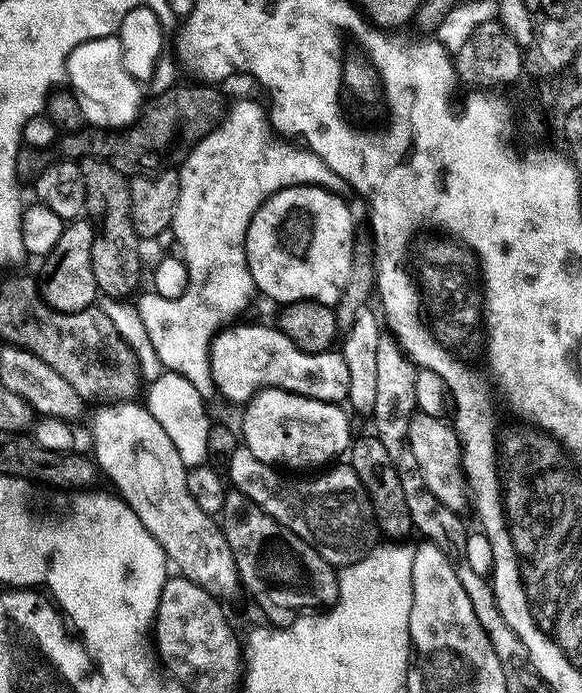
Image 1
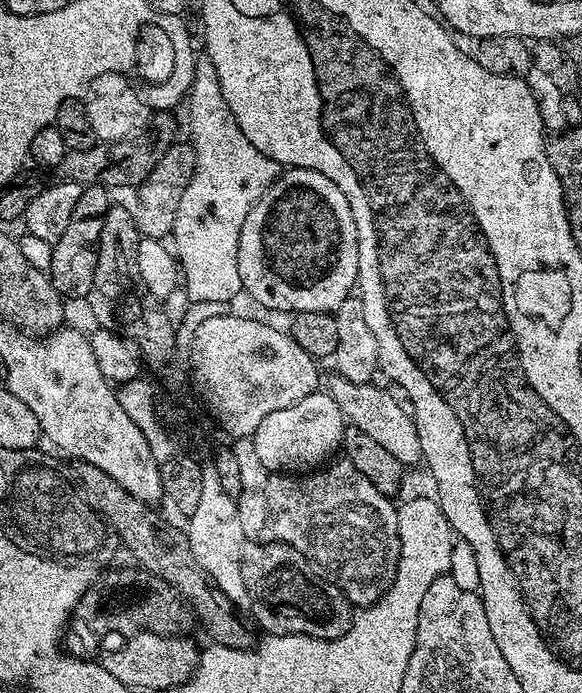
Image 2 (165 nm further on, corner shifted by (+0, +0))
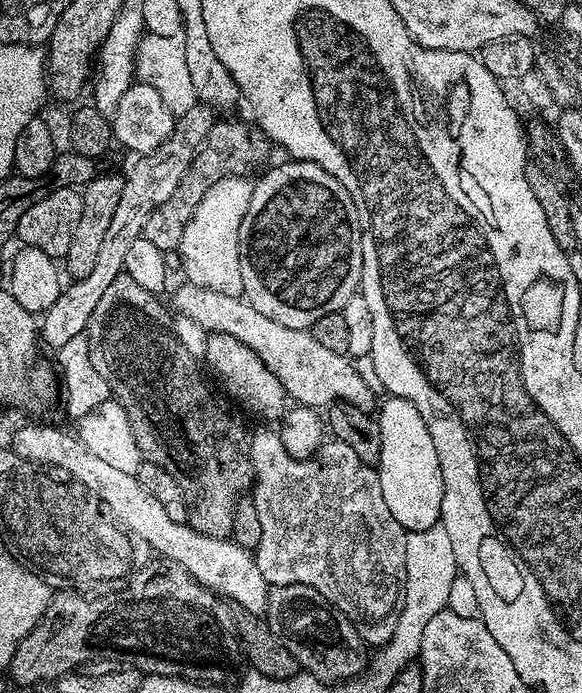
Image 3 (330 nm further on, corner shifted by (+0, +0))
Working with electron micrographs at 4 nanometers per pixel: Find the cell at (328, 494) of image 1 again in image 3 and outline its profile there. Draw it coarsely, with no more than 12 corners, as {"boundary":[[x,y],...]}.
{"boundary":[[251,433],[254,550],[387,644],[408,532],[346,442]]}

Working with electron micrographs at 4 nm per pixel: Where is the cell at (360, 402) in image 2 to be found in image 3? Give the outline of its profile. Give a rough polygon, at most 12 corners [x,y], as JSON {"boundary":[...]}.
{"boundary":[[181,283],[176,312],[262,358],[297,405],[371,413],[345,354],[247,299]]}

